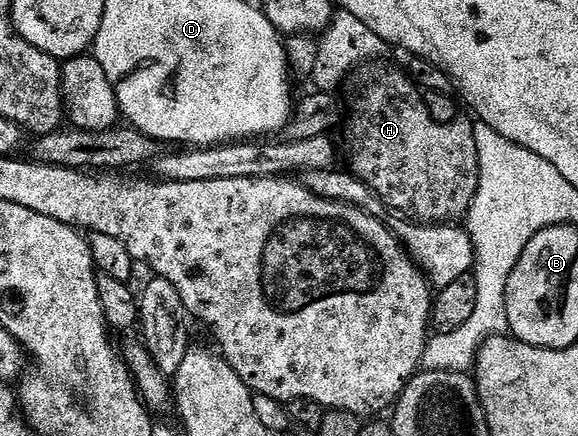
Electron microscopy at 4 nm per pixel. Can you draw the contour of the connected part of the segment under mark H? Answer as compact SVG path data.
M387 60L370 61L367 64L362 64L353 69L347 75L346 89L348 87L348 101L346 99L346 128L348 127L348 145L352 148L352 154L349 155L348 161L350 172L362 183L366 183L372 188L372 192L384 201L384 204L389 210L397 209L400 213L405 213L413 222L421 225L447 225L449 223L460 223L467 218L471 211L471 205L475 203L475 195L479 189L479 157L478 147L475 145L475 131L473 122L458 119L449 125L442 123L434 123L434 119L430 115L430 111L424 102L424 93L407 72L402 68L399 69L396 65L390 65Z

